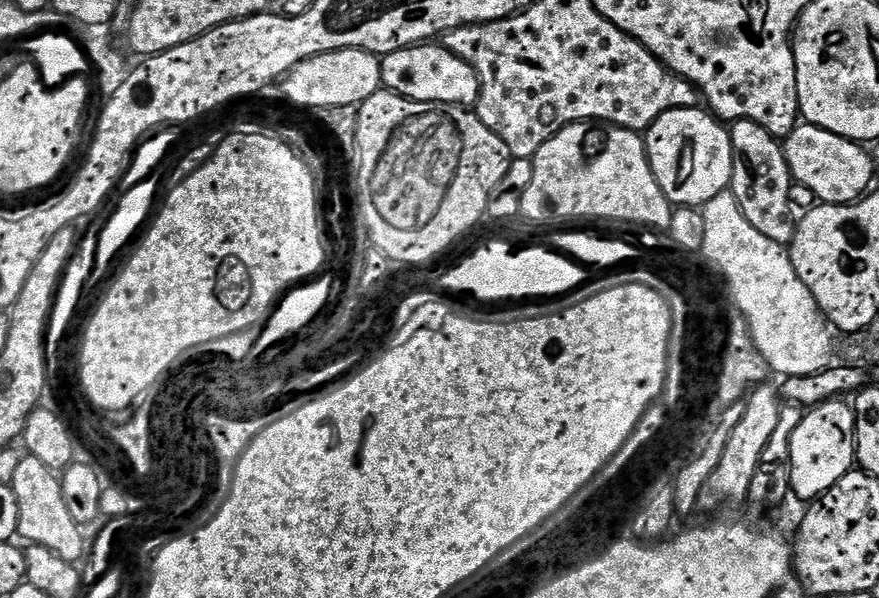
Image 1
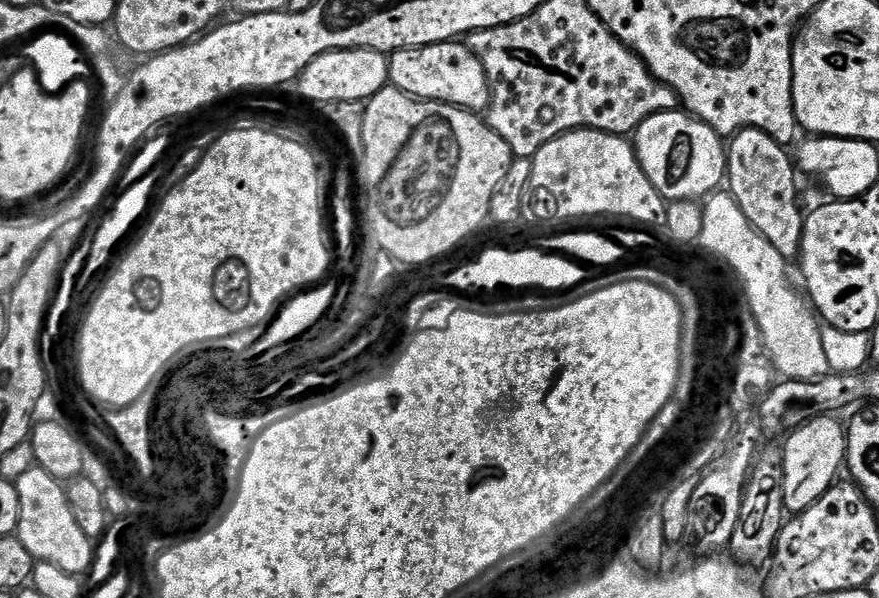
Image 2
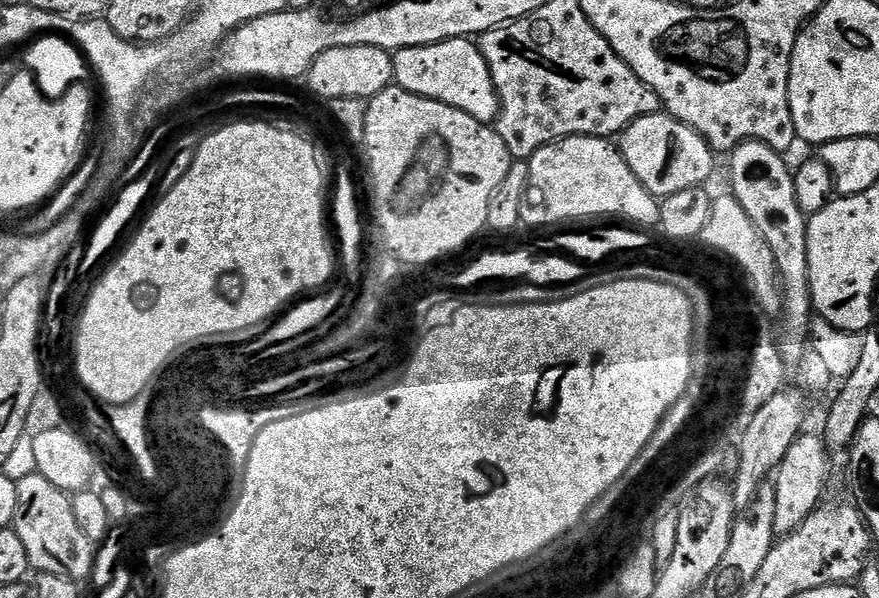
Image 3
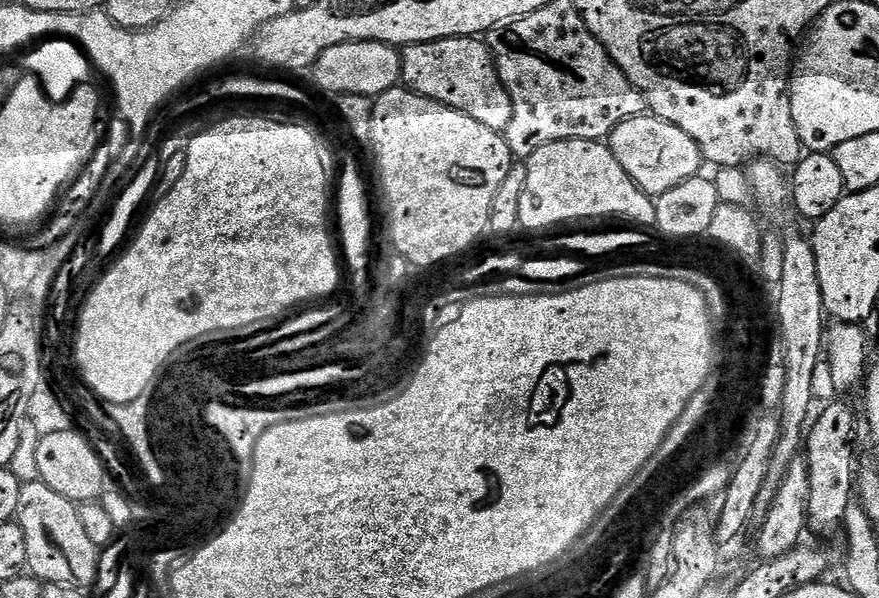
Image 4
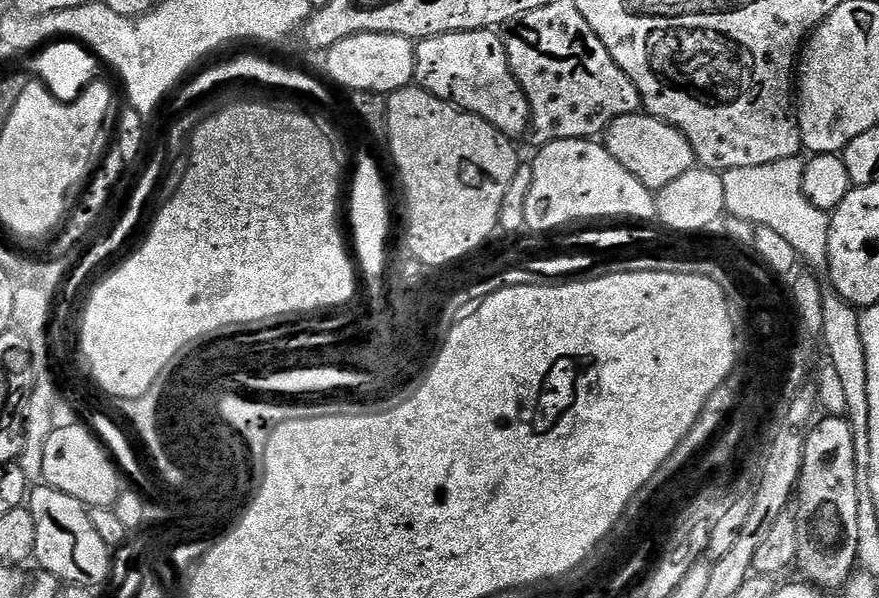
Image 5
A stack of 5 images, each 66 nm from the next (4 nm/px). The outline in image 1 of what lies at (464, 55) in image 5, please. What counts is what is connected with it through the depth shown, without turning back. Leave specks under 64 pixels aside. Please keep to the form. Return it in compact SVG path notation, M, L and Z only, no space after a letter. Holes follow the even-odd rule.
M436 42L417 44L383 57L380 62L380 83L387 91L414 102L472 106L480 96L476 71L465 60Z

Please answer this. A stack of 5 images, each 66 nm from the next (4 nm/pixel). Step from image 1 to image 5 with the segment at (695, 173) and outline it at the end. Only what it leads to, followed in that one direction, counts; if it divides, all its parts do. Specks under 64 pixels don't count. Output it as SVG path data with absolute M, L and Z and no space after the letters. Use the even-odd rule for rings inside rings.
M647 114L620 116L608 125L606 129L607 136L606 147L608 153L630 174L634 174L634 178L638 178L638 182L642 182L645 188L649 190L665 188L667 184L674 182L674 178L686 174L694 167L692 149L689 148L688 141L685 140L683 134L676 128L671 128L664 120L659 120L657 116L649 116Z

